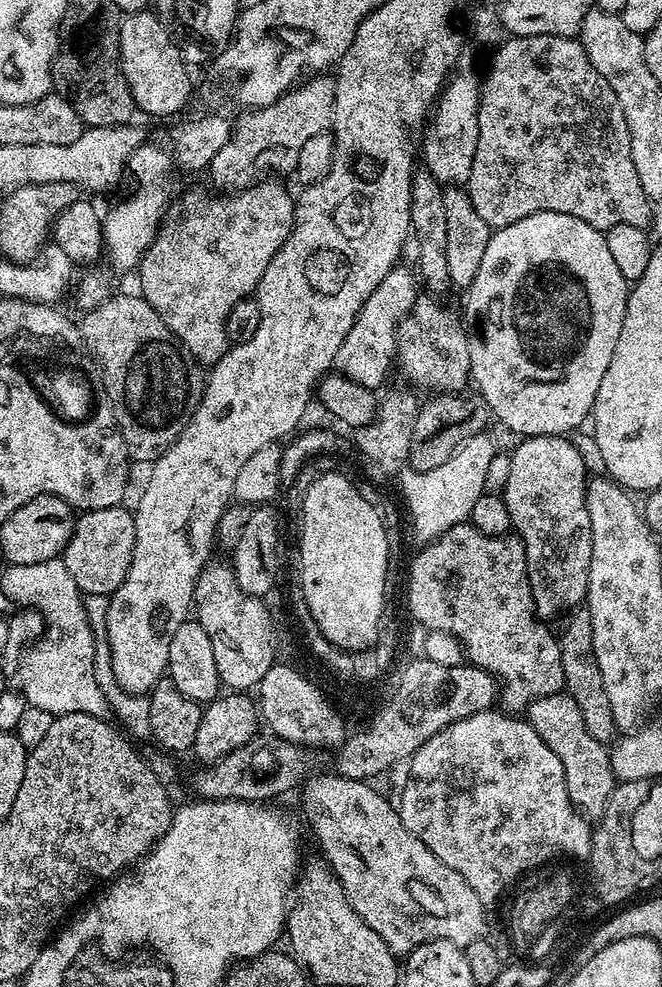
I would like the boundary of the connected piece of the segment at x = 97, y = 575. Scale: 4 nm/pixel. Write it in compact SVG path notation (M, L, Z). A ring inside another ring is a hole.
M117 506L93 512L81 511L76 517L76 528L70 542L64 547L62 559L81 594L85 597L111 597L128 576L135 545L136 517L129 509L127 512L124 506Z

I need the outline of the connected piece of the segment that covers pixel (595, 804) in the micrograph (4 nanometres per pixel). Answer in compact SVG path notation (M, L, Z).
M563 691L543 696L528 705L526 709L528 724L536 731L538 738L558 754L558 762L562 762L562 770L566 774L566 790L570 794L570 802L577 812L589 821L599 821L604 812L606 802L618 783L612 773L612 758L609 749L586 730L582 712L572 696Z

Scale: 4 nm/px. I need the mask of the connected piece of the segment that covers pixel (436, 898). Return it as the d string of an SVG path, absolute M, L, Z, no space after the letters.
M331 774L332 776L315 776L309 775L303 781L304 793L301 794L300 800L304 803L304 816L308 819L308 824L312 827L312 832L316 835L316 840L320 843L323 859L326 861L332 873L340 879L342 890L346 894L346 898L350 898L350 906L354 906L354 910L358 910L358 914L362 918L362 922L366 922L366 926L370 926L370 930L374 930L374 934L381 936L390 946L390 950L398 958L407 957L408 953L413 952L418 946L422 946L426 942L434 942L435 940L453 940L458 945L469 944L475 940L481 939L485 935L484 932L488 928L488 916L486 906L481 900L477 900L474 893L470 890L470 886L466 882L466 878L462 878L462 874L458 874L454 870L450 870L450 866L446 866L446 862L442 862L431 852L422 842L418 842L418 838L414 838L414 834L410 834L410 830L406 830L406 826L402 826L402 818L399 811L383 796L380 792L375 792L371 787L371 783L355 780L354 778L346 778L339 774Z

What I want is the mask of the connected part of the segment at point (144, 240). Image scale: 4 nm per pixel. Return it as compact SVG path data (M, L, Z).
M146 142L136 148L135 154L128 162L127 171L130 180L136 183L136 192L132 192L121 204L113 206L102 216L104 225L104 252L106 260L112 263L116 272L128 272L137 267L141 256L152 244L156 231L173 203L172 180L168 176L160 176L160 148L152 142Z

